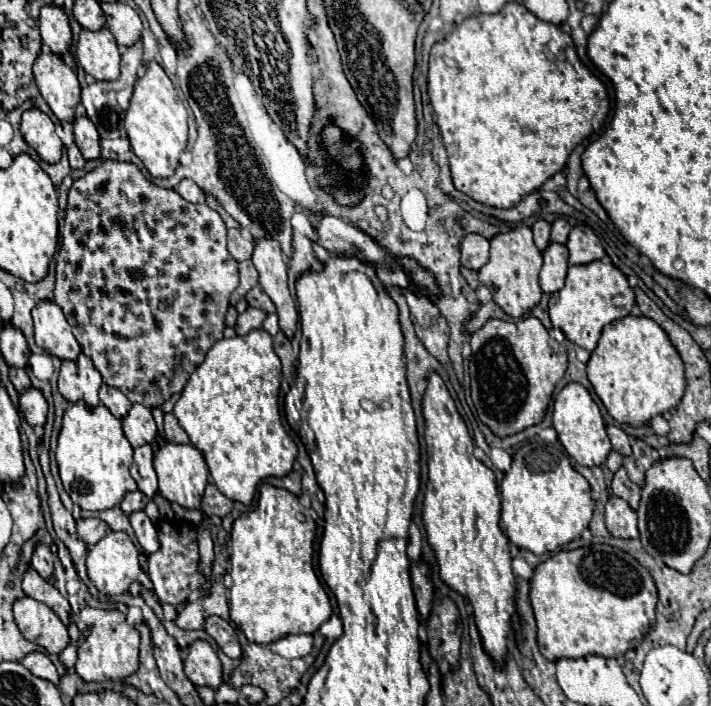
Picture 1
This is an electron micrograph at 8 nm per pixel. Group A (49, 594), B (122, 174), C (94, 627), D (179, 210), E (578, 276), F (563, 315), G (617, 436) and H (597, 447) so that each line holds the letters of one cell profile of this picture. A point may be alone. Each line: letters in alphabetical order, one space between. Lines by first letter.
A
B D
C
E F
G
H

